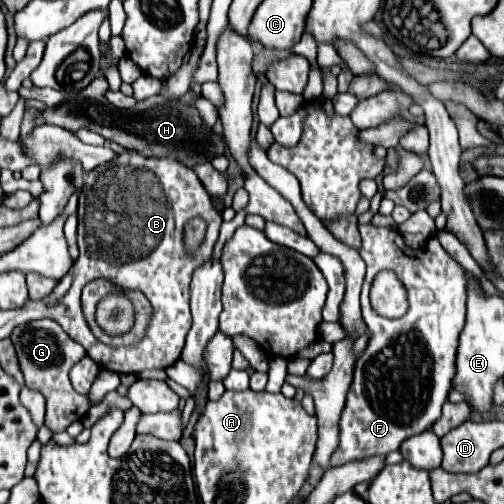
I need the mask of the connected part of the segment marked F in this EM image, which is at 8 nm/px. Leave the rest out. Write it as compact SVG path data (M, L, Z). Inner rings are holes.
M359 224L361 248L359 254L367 264L367 274L361 290L361 310L363 320L371 332L371 340L361 358L357 358L355 374L351 388L347 392L347 402L339 420L339 446L333 452L331 466L341 466L351 460L369 458L375 454L389 454L399 450L401 442L429 430L439 414L441 406L447 402L449 390L453 388L451 378L455 376L455 354L459 344L459 334L465 324L465 300L467 300L467 278L465 270L445 252L439 240L429 240L423 248L409 248L403 242L403 236L393 228ZM381 270L393 270L399 282L405 286L409 294L409 310L401 318L385 318L377 314L371 306L369 292L375 276Z

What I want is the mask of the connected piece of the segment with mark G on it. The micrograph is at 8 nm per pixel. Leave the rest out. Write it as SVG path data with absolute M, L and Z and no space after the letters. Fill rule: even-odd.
M35 320L35 322L29 322L29 324L23 324L23 326L17 326L15 332L11 334L11 340L15 344L15 350L17 350L17 358L19 358L19 364L21 364L21 370L23 370L23 376L25 376L25 386L31 388L31 390L37 390L45 396L47 400L47 416L45 416L45 426L51 428L51 432L63 432L71 422L75 420L81 420L87 410L89 410L89 400L87 396L83 394L77 394L71 386L71 380L69 380L69 370L75 362L79 362L83 358L83 346L79 346L73 338L69 338L69 334L55 322L55 320Z

